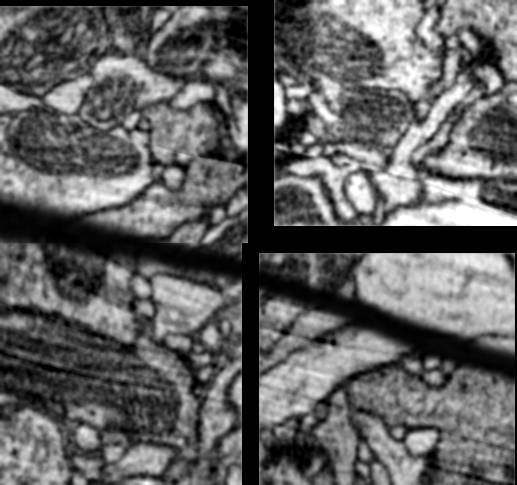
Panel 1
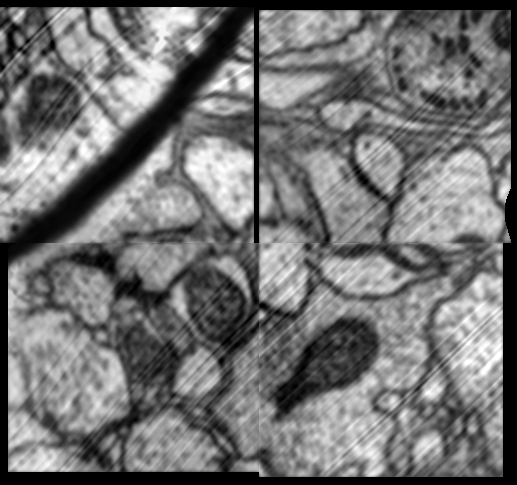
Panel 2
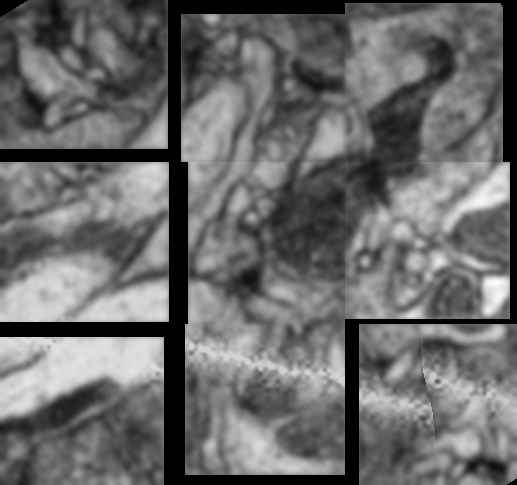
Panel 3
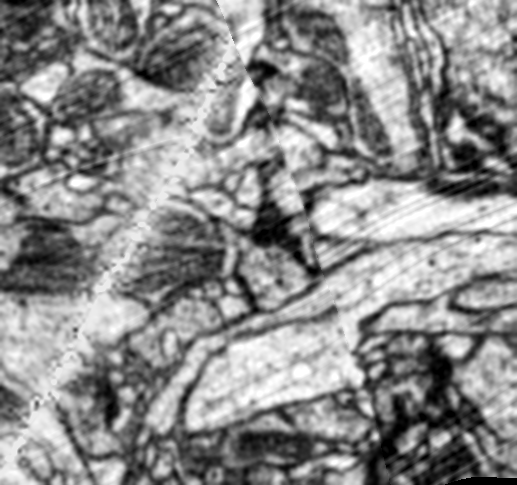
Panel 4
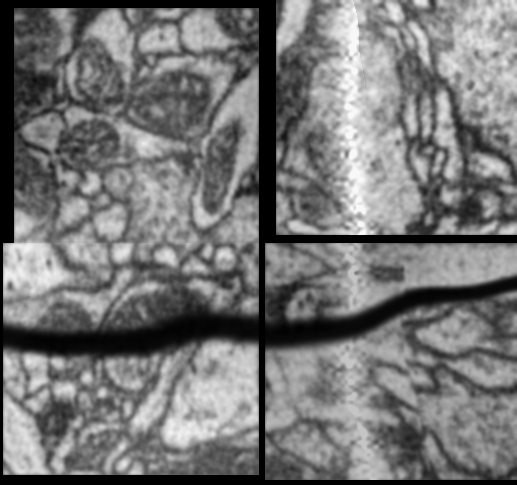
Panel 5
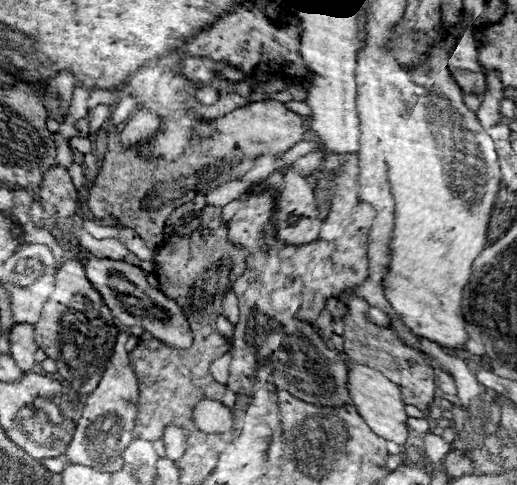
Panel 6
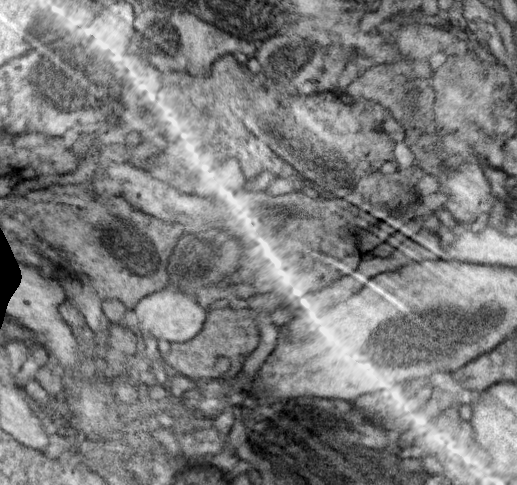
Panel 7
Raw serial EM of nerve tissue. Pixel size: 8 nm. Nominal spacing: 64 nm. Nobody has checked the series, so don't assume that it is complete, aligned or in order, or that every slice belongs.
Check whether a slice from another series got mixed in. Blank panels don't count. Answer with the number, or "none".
2

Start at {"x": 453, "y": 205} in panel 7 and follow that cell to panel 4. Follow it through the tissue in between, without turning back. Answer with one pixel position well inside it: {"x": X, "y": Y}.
{"x": 328, "y": 18}

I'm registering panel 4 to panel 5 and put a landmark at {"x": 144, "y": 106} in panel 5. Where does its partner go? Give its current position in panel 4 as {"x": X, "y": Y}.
{"x": 159, "y": 55}

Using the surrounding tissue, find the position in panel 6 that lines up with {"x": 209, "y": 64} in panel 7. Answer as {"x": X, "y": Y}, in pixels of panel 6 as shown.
{"x": 138, "y": 379}

